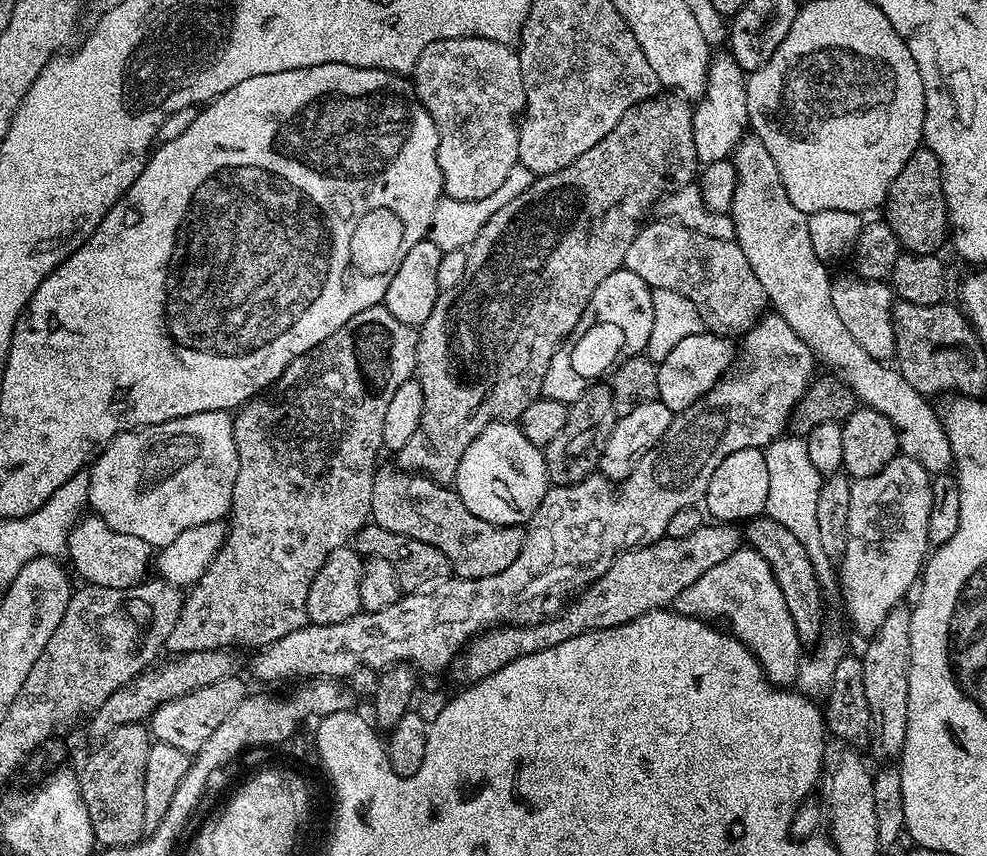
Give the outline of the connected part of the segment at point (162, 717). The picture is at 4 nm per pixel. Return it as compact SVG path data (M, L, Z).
M236 674L227 676L210 686L202 686L198 690L187 692L184 696L160 704L150 717L151 739L166 746L178 746L178 750L189 754L196 753L206 742L206 738L210 738L210 734L214 734L214 730L218 730L218 726L222 726L222 722L226 722L226 718L230 718L230 714L234 714L234 710L238 710L238 706L244 701L245 696L249 695L250 688L247 688L238 677L239 675Z

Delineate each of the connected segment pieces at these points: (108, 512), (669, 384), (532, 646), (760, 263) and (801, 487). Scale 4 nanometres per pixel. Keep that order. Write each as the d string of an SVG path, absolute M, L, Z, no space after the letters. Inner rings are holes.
M206 410L198 414L186 414L182 418L167 420L161 424L149 424L147 428L138 428L131 432L119 432L112 441L101 450L100 455L92 461L88 477L90 478L90 494L88 502L91 511L100 516L110 525L115 532L122 534L134 534L134 538L142 538L142 542L150 542L153 549L165 548L182 530L190 530L190 526L202 526L206 522L215 520L223 521L232 510L232 495L234 494L234 482L238 474L238 450L234 446L233 417L228 412L218 410Z
M702 331L698 334L690 334L690 338L682 338L670 354L666 354L664 360L658 364L658 398L670 409L673 414L684 412L691 404L696 404L708 391L720 380L729 375L732 364L732 344L733 341L726 336L715 336L710 331Z
M708 522L694 530L694 534L686 534L686 538L665 535L663 540L621 552L606 574L583 589L559 614L538 624L497 626L473 636L458 660L461 678L464 682L481 680L526 654L558 646L558 642L566 642L578 634L622 626L647 612L675 605L678 594L682 594L686 586L698 582L706 570L718 566L718 562L730 558L730 554L741 548L742 532L736 528L739 527L732 522Z
M754 134L745 135L744 139L730 157L736 168L736 189L734 190L734 202L730 209L730 215L736 227L735 241L739 244L742 254L746 254L746 262L758 274L758 282L762 282L762 290L767 303L774 307L775 315L783 318L786 326L810 346L813 355L821 365L824 364L831 375L837 376L842 382L852 387L852 393L857 401L865 408L878 410L895 426L900 443L900 452L905 456L914 458L929 474L944 474L953 467L950 438L944 429L944 422L939 411L931 408L929 397L923 396L895 367L889 366L883 360L870 358L854 337L842 326L842 318L838 318L838 310L834 310L834 298L832 297L832 276L829 265L823 264L814 254L814 246L810 242L810 230L808 229L807 215L790 202L786 194L786 186L782 186L782 178L778 174L778 166L774 166L774 158L770 158L770 150L762 146L762 142Z
M785 434L772 441L763 449L766 458L766 471L770 474L770 494L766 494L765 513L774 522L782 522L802 546L806 546L806 554L810 554L810 562L816 571L821 589L835 589L838 584L838 572L833 561L822 550L822 542L818 538L818 494L822 483L822 475L810 462L809 451L805 441L795 434Z

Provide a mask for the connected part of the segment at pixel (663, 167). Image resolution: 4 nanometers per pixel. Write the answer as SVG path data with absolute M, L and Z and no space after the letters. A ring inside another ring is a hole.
M664 95L626 110L598 146L590 146L570 166L533 179L527 190L514 202L506 202L478 230L478 238L466 249L468 261L462 282L454 291L440 293L430 318L418 328L414 376L422 386L424 405L418 430L394 456L405 472L418 472L436 484L451 485L466 446L486 426L519 421L522 410L541 399L542 378L546 378L550 358L578 326L578 318L582 318L598 285L624 267L626 250L645 223L644 212L653 211L661 196L697 179L693 105L679 95Z

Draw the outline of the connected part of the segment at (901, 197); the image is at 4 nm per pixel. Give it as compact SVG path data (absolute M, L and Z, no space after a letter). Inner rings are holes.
M921 146L914 150L914 154L910 154L910 158L906 158L902 174L894 178L888 197L883 202L882 216L888 221L890 230L894 230L905 252L935 256L944 243L949 243L950 225L944 197L944 179L934 150Z

